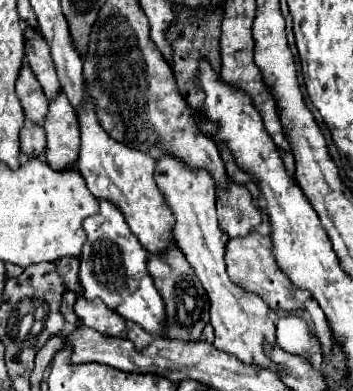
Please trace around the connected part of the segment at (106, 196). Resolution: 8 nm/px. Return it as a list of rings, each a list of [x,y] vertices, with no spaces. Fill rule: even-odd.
[[[87,86],[83,90],[85,90],[85,96],[77,110],[79,128],[81,128],[81,150],[77,158],[77,168],[81,176],[85,178],[89,192],[99,200],[107,200],[115,204],[123,212],[131,232],[139,238],[139,242],[151,252],[161,252],[169,246],[173,238],[173,232],[171,232],[173,214],[153,180],[155,160],[149,158],[147,154],[131,150],[125,144],[113,140],[99,124],[97,104],[89,96]]]

